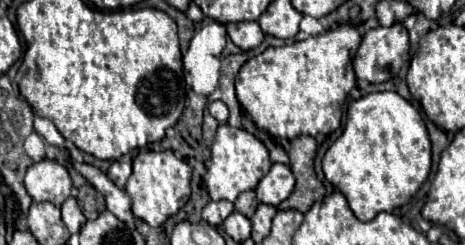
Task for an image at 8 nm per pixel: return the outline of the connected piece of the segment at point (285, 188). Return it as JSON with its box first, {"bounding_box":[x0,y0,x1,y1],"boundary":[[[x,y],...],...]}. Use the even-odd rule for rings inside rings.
{"bounding_box":[256,164,294,206],"boundary":[[[272,164],[270,172],[256,186],[256,196],[262,204],[278,206],[282,200],[290,196],[292,190],[294,190],[294,176],[290,172],[290,166]]]}

